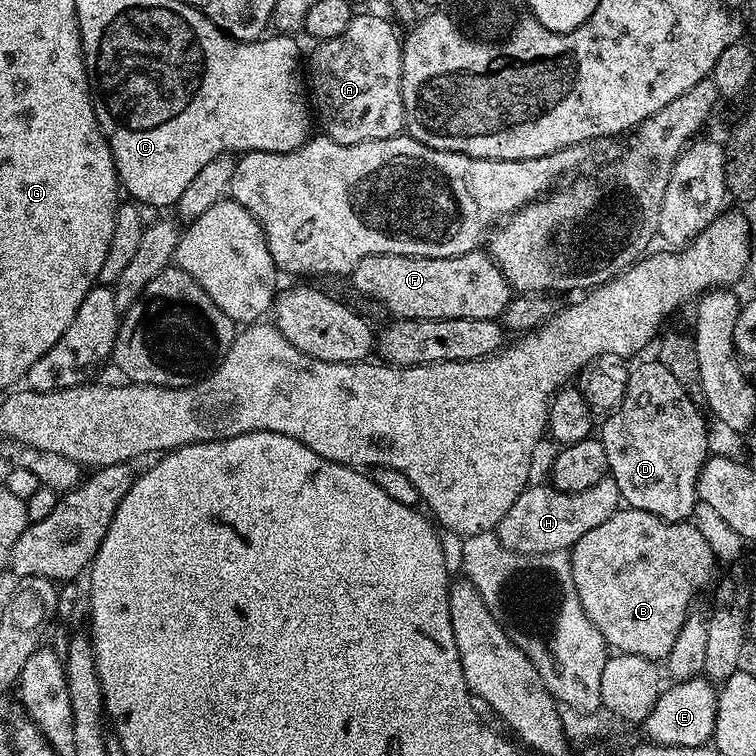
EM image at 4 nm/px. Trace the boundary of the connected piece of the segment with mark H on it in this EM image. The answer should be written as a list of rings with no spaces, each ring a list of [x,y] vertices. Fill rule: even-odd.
[[[608,474],[581,492],[558,492],[548,486],[532,487],[525,487],[514,506],[506,510],[502,522],[496,525],[494,531],[500,537],[501,548],[531,556],[568,550],[578,538],[582,538],[582,534],[590,534],[594,526],[602,526],[602,522],[622,508],[618,482]]]

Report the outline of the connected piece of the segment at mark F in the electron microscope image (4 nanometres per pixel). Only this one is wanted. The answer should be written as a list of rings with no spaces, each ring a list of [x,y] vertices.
[[[477,250],[450,258],[374,254],[362,258],[350,273],[362,292],[381,300],[394,317],[407,320],[496,320],[503,317],[514,289],[487,251]]]

